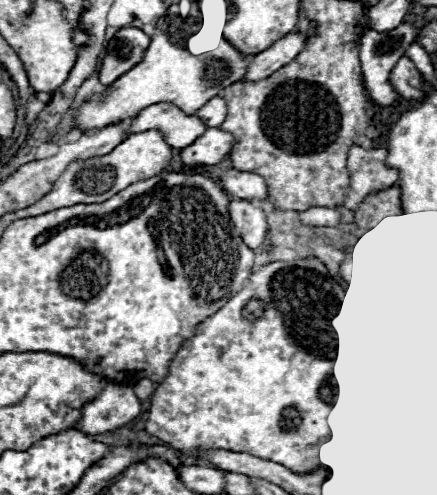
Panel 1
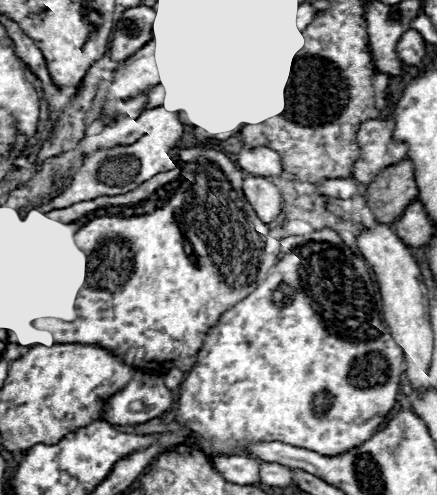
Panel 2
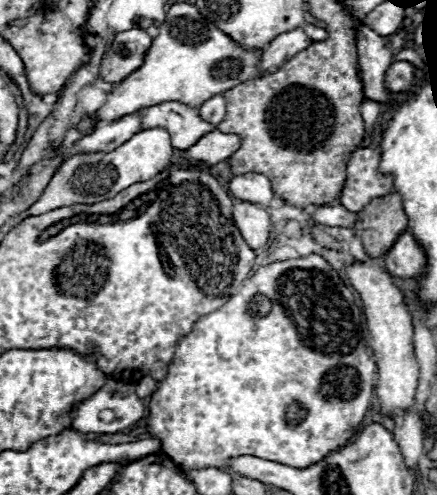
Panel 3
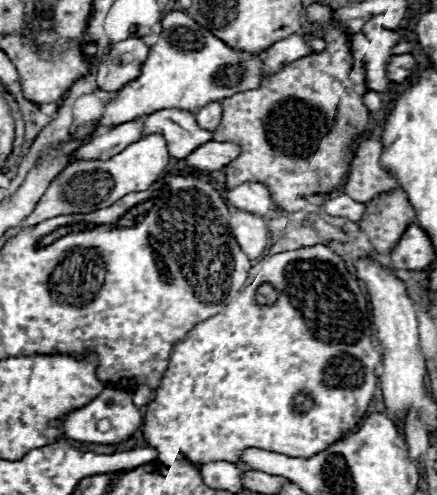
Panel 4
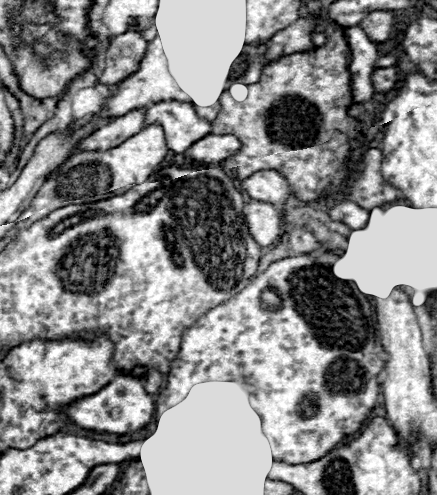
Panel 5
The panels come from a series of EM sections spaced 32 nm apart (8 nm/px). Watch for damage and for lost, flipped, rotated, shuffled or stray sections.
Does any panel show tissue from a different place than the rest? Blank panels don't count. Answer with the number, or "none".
none

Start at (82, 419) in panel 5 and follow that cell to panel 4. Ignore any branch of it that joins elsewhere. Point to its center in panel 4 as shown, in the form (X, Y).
(112, 418)

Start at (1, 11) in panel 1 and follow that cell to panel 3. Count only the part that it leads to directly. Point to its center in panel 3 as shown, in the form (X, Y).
(45, 29)

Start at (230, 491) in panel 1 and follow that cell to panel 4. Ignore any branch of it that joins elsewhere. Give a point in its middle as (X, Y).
(261, 483)

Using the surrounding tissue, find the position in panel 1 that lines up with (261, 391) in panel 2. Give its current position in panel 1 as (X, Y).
(232, 403)

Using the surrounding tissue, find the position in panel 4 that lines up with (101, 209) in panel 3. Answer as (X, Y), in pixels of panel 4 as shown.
(97, 218)

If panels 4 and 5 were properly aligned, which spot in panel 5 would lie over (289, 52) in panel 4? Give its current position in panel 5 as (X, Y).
(286, 46)

